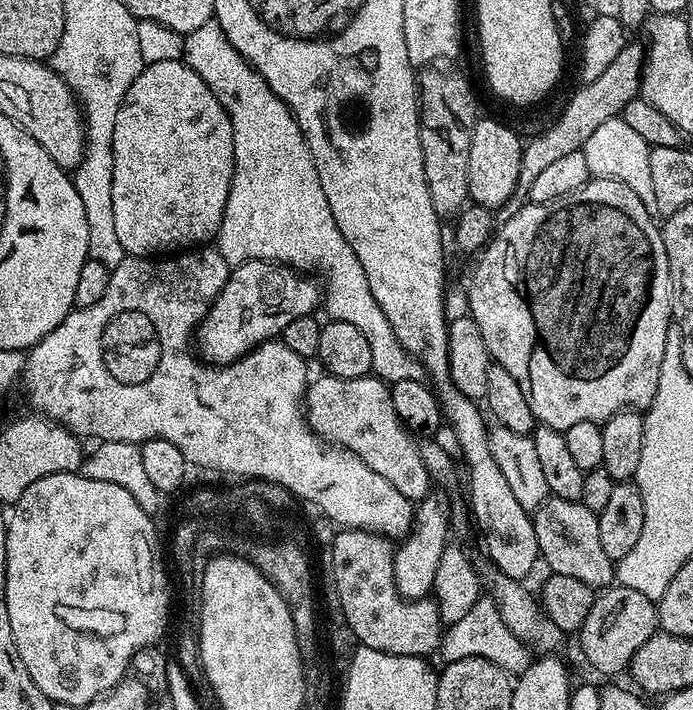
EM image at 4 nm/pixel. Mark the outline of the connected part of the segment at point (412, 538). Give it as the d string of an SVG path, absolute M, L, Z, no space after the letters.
M429 491L426 499L415 505L412 528L394 551L394 586L404 600L422 600L433 591L442 552L450 544L450 507L445 493Z

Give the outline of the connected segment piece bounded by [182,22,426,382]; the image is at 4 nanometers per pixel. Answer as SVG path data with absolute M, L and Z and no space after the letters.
M215 22L198 26L198 30L184 36L182 59L214 90L214 98L222 102L232 123L236 165L222 226L214 241L222 258L230 266L247 260L275 260L305 274L315 274L322 281L323 311L328 311L331 319L358 326L370 342L375 375L385 382L424 380L423 366L398 342L386 314L382 314L382 306L370 294L370 282L366 282L366 270L362 270L358 254L350 250L350 242L342 238L342 230L330 214L330 202L326 202L322 182L318 182L310 146L306 146L306 138L286 102L270 90L248 59L234 50Z

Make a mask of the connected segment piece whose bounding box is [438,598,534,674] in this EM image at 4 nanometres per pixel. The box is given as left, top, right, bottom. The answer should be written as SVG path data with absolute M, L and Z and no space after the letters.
M491 598L478 599L458 622L443 629L438 656L444 662L458 662L462 658L486 658L510 674L525 672L534 659L528 645L513 634L510 626L506 626L498 606Z

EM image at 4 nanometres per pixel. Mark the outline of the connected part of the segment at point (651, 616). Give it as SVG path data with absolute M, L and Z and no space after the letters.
M619 586L603 589L590 606L590 614L586 614L586 622L582 622L578 633L585 662L604 676L616 676L623 668L625 671L646 638L658 631L656 605L657 601L646 598L646 594L638 594L638 590Z

